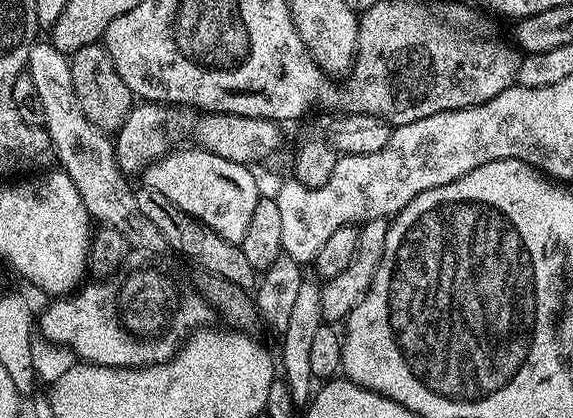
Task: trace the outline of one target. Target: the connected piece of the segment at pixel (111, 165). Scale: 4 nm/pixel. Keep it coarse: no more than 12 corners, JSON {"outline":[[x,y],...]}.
{"outline":[[32,44],[26,74],[59,166],[93,220],[165,250],[113,140],[74,93],[69,56]]}

